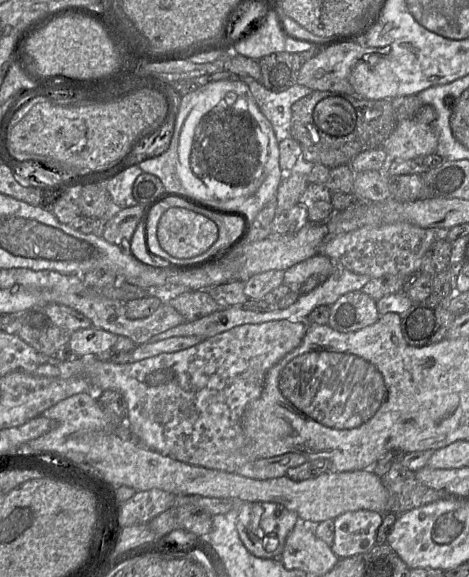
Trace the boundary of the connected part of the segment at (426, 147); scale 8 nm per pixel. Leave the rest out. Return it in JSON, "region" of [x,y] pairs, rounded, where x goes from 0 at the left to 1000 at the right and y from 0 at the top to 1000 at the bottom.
{"region":[[[878,206],[851,210],[814,256],[827,277],[868,277],[932,262],[934,237],[921,215]]]}

